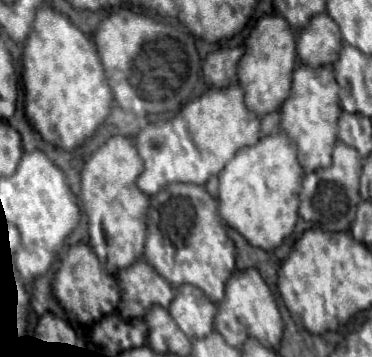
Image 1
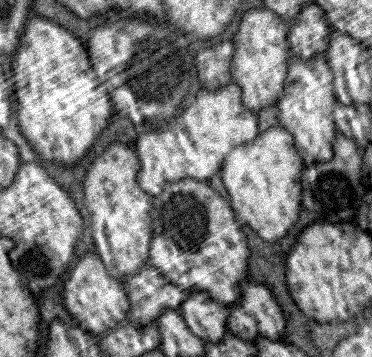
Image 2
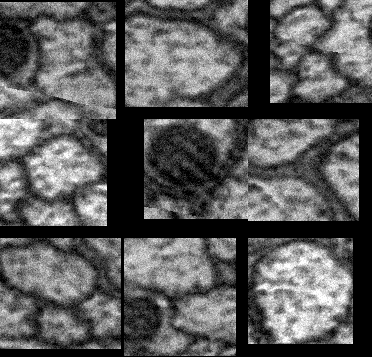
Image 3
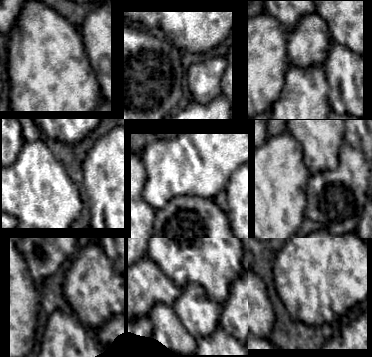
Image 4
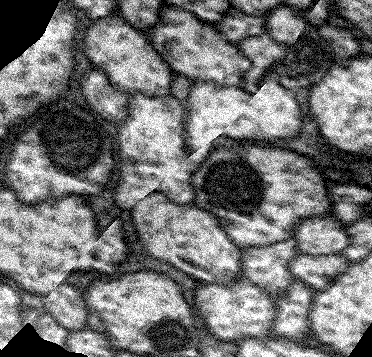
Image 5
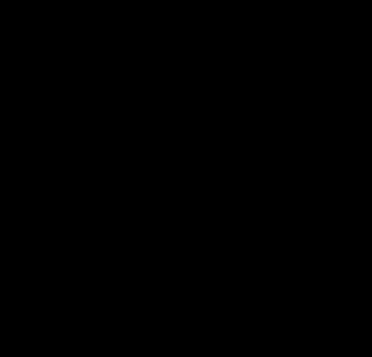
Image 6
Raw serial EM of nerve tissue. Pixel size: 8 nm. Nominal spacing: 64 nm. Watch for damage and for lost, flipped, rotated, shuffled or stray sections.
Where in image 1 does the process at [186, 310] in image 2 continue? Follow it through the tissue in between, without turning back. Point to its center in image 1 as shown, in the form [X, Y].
[193, 312]

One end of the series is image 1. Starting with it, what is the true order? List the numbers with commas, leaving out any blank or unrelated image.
1, 4, 2, 3, 5

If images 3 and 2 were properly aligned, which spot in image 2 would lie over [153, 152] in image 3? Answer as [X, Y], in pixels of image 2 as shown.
[161, 98]

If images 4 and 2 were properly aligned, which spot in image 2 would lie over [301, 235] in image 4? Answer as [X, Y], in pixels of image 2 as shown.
[298, 227]

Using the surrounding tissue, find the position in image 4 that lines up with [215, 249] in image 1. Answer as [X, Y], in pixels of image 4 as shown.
[218, 246]

